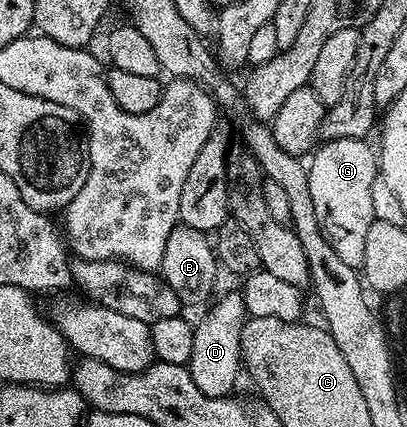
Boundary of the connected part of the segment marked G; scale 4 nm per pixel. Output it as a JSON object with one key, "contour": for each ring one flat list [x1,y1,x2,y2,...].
{"contour":[[344,137,316,146,308,162,311,183,311,203,315,203,315,219,323,231,323,239,331,243,335,255,347,263,347,267,360,270,367,231,374,221,371,207,371,183,379,176,379,157,360,137]]}

